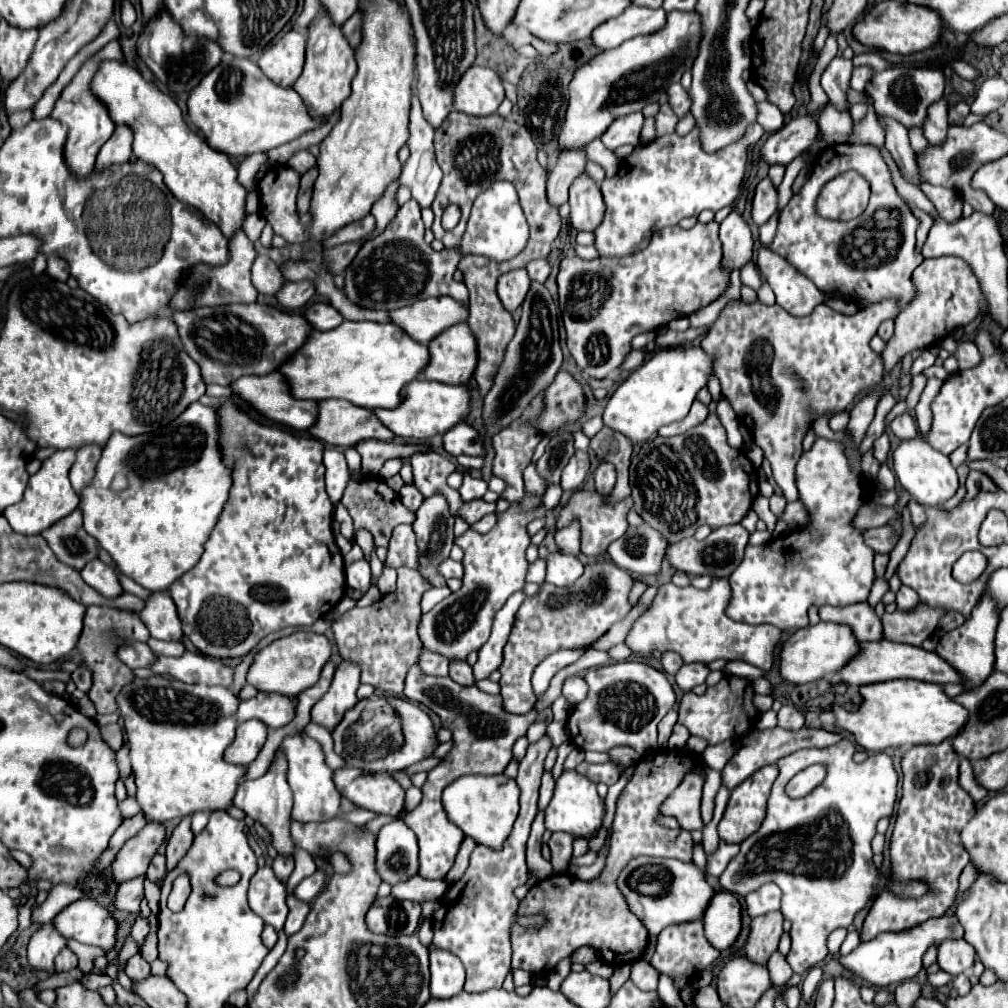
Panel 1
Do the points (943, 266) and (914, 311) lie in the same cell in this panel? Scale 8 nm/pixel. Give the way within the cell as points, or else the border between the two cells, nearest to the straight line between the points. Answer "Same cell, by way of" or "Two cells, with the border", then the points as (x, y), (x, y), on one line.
Same cell, by way of (931, 289)

